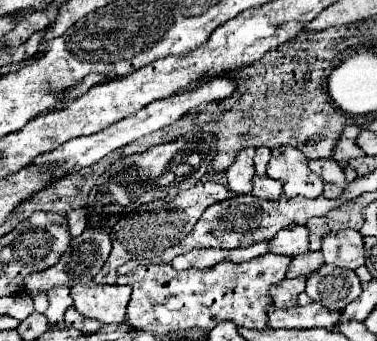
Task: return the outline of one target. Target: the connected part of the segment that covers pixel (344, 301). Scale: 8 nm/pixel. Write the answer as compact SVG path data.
M323 265L307 277L305 293L311 297L311 301L323 303L335 311L343 311L353 299L361 295L361 283L355 271Z

